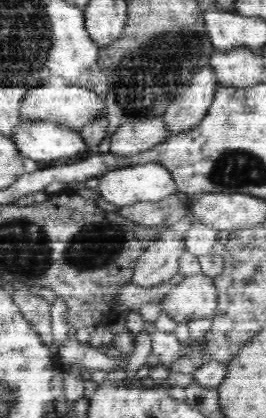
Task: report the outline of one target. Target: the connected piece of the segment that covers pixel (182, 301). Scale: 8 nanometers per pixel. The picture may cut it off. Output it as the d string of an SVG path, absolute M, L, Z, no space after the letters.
M200 273L186 277L161 300L164 312L176 323L190 323L216 314L218 291L214 279Z

